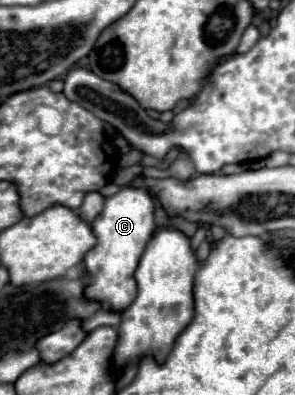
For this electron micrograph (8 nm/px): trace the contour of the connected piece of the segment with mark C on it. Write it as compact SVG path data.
M125 185L115 195L105 199L101 215L97 215L91 225L97 235L97 245L85 255L85 271L89 271L89 295L109 303L115 311L123 311L137 295L137 281L133 273L155 231L153 197L141 187Z

